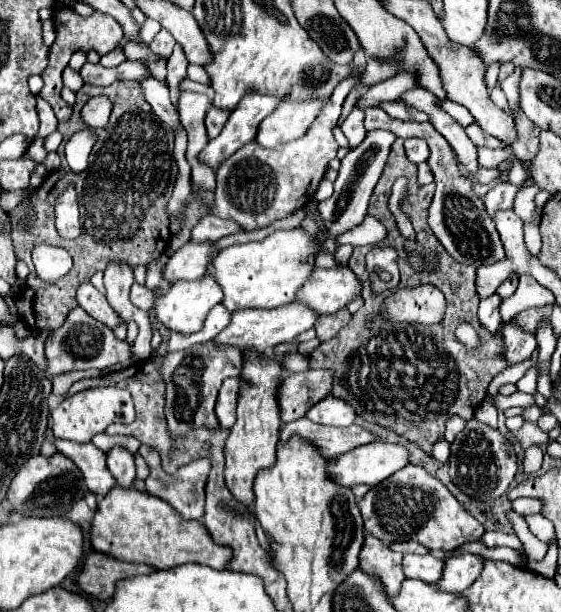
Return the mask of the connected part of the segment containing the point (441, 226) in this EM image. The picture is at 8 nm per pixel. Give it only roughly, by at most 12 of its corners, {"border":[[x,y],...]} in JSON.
{"border":[[379,107],[365,129],[427,141],[435,177],[429,225],[467,265],[505,257],[495,223],[431,123]]}

